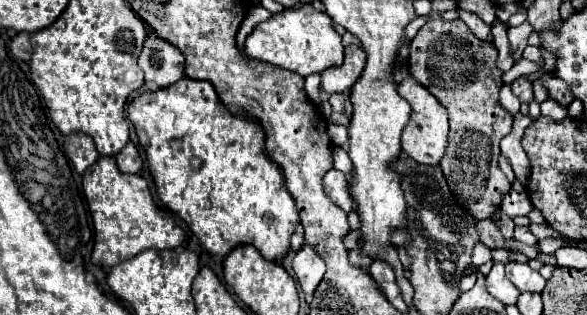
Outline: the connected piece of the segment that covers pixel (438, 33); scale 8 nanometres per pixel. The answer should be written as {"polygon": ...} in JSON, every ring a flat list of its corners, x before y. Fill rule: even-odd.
{"polygon":[[440,17,430,19,418,31,414,41,410,41,410,53,408,53,408,67,412,77,420,85,424,85,438,101,442,101,442,105,450,113,450,141,440,167,458,203,462,203,478,221,488,219,500,207,502,197,510,191,510,181,502,173,498,165,498,157,500,157,500,141,510,133,514,117,500,105,498,95,504,85,502,81,504,71,496,67,496,59,498,59,498,49,494,47,494,43,480,41,460,19,442,21]]}

